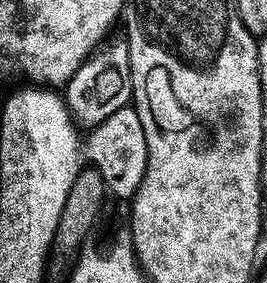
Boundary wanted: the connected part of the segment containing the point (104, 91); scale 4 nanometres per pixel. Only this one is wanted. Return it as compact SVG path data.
M123 38L114 39L97 47L81 63L74 77L66 85L68 110L72 112L73 120L79 126L81 123L84 129L96 127L102 121L106 121L110 113L118 113L118 109L132 103L132 74L128 44Z

